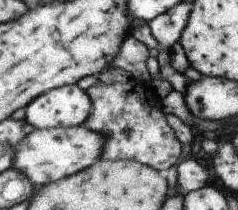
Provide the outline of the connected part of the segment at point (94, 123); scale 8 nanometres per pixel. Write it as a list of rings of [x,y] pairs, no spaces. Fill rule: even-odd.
[[[130,79],[126,83],[104,84],[99,82],[89,87],[87,92],[92,98],[94,107],[92,116],[83,125],[107,136],[106,150],[101,160],[133,159],[142,162],[144,165],[156,168],[164,174],[166,170],[171,170],[175,164],[183,160],[181,142],[175,136],[175,132],[169,126],[169,122],[165,120],[166,114],[164,113],[161,96],[156,95],[149,84],[150,81]]]

